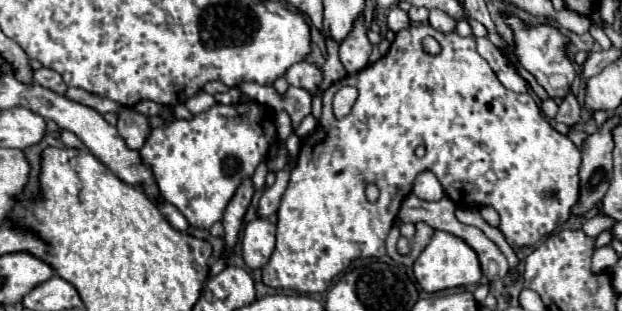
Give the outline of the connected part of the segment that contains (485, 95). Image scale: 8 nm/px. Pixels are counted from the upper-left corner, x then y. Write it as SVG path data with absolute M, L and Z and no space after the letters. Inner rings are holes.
M410 24L408 28L400 30L388 50L386 56L382 56L378 62L374 64L368 64L364 70L356 72L356 74L350 74L342 80L338 80L336 84L332 84L326 92L324 92L324 108L322 108L322 118L318 120L320 126L318 130L314 130L310 136L306 136L302 140L302 146L300 146L300 154L298 154L298 162L294 166L294 170L290 172L290 184L282 196L282 202L280 202L280 208L278 208L278 232L276 232L276 250L272 254L272 258L268 260L268 264L262 268L262 282L270 288L278 288L278 290L294 290L294 292L300 292L300 294L316 294L316 292L324 292L330 282L356 258L380 258L384 256L386 248L384 248L384 240L386 240L386 234L390 232L392 228L392 222L394 222L394 216L398 214L400 210L400 204L402 200L410 194L412 190L412 182L416 178L418 172L422 170L432 170L440 184L444 186L444 192L448 194L448 198L452 198L460 208L474 208L476 206L494 206L496 212L500 214L500 230L502 234L506 236L508 244L518 250L520 246L532 246L536 244L538 240L550 236L556 226L562 226L570 214L572 214L572 208L578 204L578 198L580 198L580 162L582 162L582 154L580 150L572 144L572 140L560 132L556 132L548 120L542 116L536 100L532 94L518 94L518 92L512 92L508 88L504 88L500 84L500 80L496 78L496 74L492 72L492 68L488 66L488 62L478 54L476 50L476 42L474 42L474 36L468 36L468 38L462 38L458 36L456 32L452 34L440 34L438 30L432 30L432 26L428 24ZM430 34L434 36L440 44L442 44L442 52L438 56L430 56L422 50L422 38ZM340 86L354 86L358 90L358 100L356 104L352 106L352 112L338 120L332 112L332 98L336 94L336 90ZM418 146L424 146L426 148L426 156L424 158L416 158L414 150ZM366 184L376 184L378 190L380 190L380 198L376 202L368 202L366 196L364 196L364 190L366 190Z

